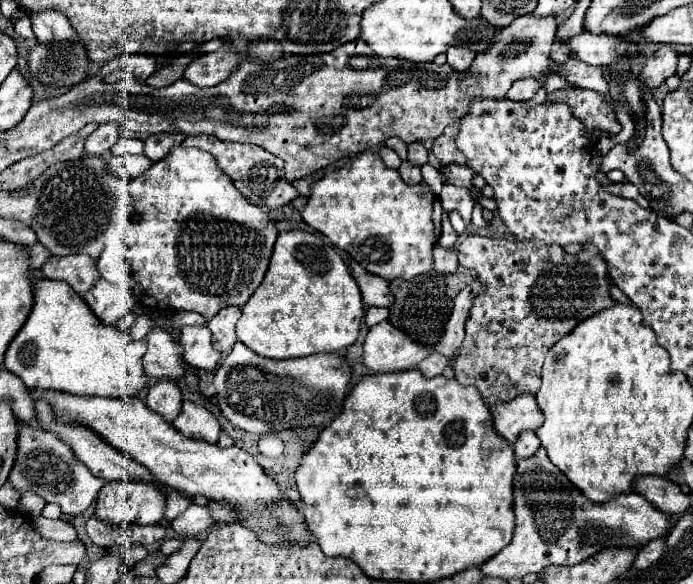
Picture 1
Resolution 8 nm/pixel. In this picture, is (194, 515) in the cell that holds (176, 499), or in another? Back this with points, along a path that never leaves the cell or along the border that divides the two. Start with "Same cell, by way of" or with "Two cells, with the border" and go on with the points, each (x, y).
Two cells, with the border (171, 524), (171, 520), (184, 513), (193, 504)

